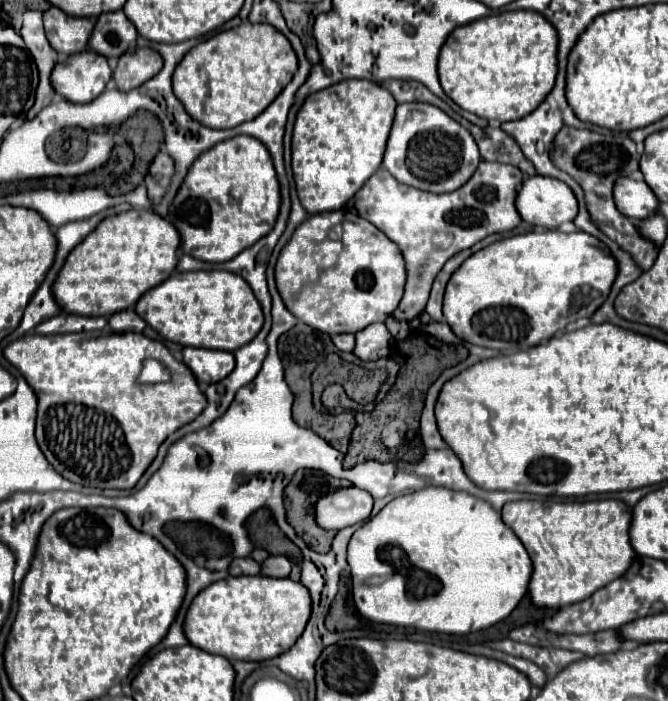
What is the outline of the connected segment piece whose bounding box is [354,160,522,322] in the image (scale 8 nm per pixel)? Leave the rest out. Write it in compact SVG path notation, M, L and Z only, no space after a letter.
M486 160L480 162L478 170L462 188L446 194L430 194L410 188L394 180L384 166L366 180L366 186L362 186L362 190L354 196L356 212L368 222L374 222L374 226L378 226L378 230L382 230L400 248L406 262L406 286L398 304L400 316L394 312L396 320L412 322L424 312L432 282L448 258L490 234L508 232L520 224L520 214L514 208L520 184L522 172L516 166Z

